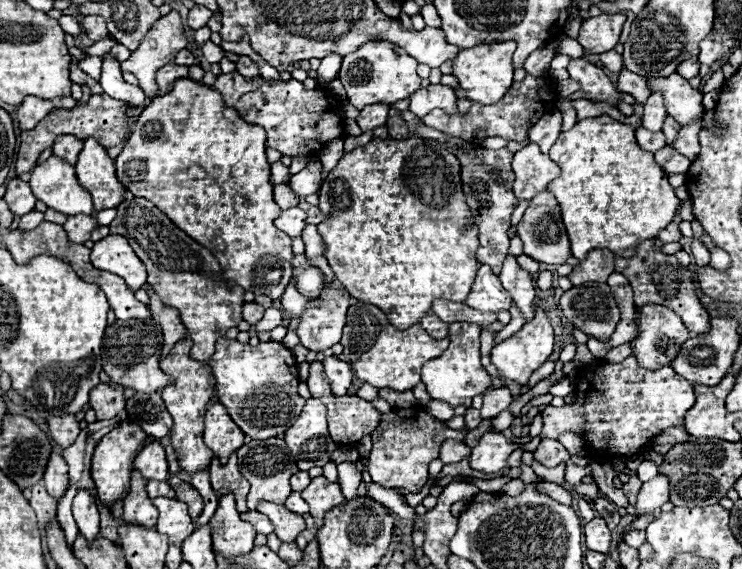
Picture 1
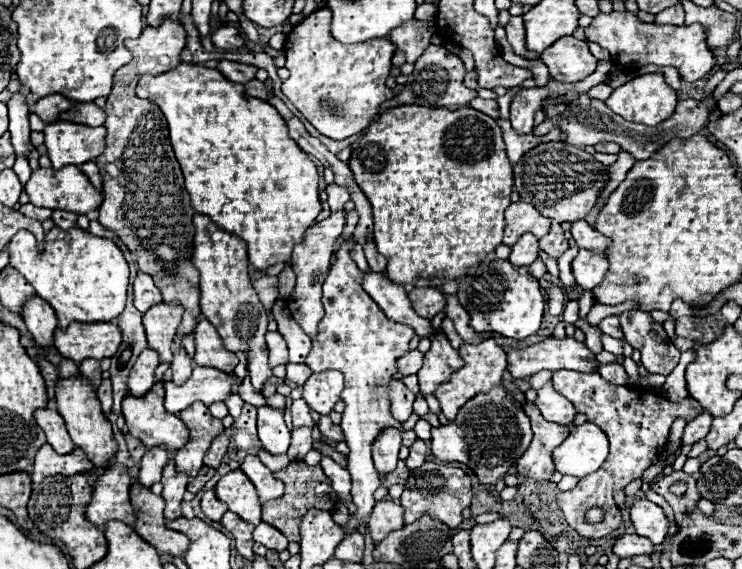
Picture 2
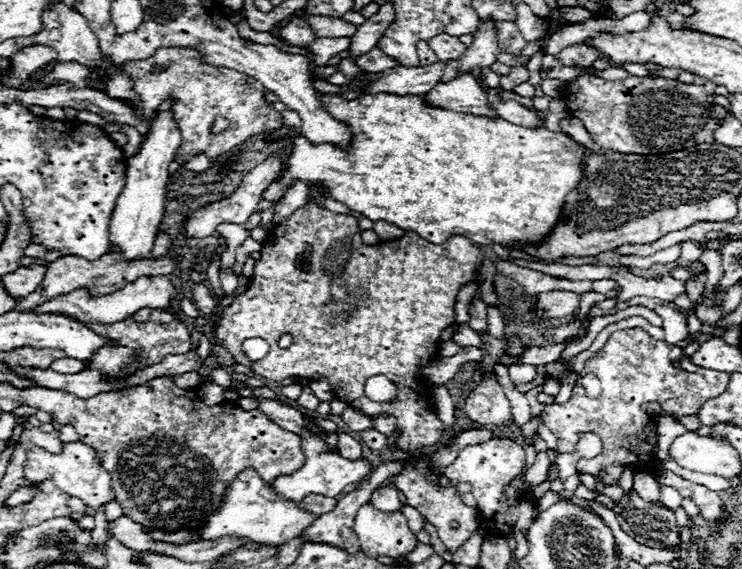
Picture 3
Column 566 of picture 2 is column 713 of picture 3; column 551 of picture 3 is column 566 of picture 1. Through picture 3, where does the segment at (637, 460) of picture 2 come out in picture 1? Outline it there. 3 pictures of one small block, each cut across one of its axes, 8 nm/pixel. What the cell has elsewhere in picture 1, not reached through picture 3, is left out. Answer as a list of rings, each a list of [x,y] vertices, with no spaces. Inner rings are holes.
[[[628,356],[620,364],[610,364],[610,362],[598,362],[598,364],[588,364],[578,370],[578,386],[574,390],[574,404],[564,404],[560,408],[556,406],[546,406],[542,412],[542,432],[540,438],[554,438],[562,432],[574,432],[584,440],[584,446],[592,458],[600,460],[612,460],[618,456],[632,458],[644,450],[644,446],[652,444],[652,440],[664,432],[670,426],[684,424],[684,414],[694,406],[694,386],[686,382],[682,376],[674,374],[672,366],[664,366],[660,370],[646,370],[638,364],[636,356]]]

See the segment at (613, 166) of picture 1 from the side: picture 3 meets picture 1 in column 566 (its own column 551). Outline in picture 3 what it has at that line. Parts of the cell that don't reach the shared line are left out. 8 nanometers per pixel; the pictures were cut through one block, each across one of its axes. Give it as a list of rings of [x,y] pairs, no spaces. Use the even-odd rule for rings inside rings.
[[[320,94],[320,100],[324,102],[326,110],[346,122],[354,134],[352,138],[352,148],[348,152],[332,146],[332,144],[318,144],[312,146],[304,136],[296,134],[296,138],[292,140],[292,152],[288,156],[288,166],[282,172],[282,178],[272,182],[272,186],[268,186],[268,190],[264,190],[264,200],[276,204],[286,188],[294,182],[294,180],[302,180],[306,184],[322,184],[330,190],[332,198],[346,204],[348,208],[364,214],[370,220],[384,220],[390,224],[396,224],[402,230],[412,230],[418,236],[426,238],[432,244],[442,244],[446,242],[450,236],[466,236],[470,238],[474,244],[482,244],[482,246],[490,246],[490,244],[502,244],[508,252],[514,250],[516,244],[542,244],[544,238],[552,232],[552,228],[560,222],[562,216],[562,208],[566,202],[566,194],[570,190],[574,190],[580,180],[584,178],[584,166],[582,166],[582,156],[584,152],[590,152],[584,144],[572,140],[568,134],[564,132],[552,132],[544,126],[540,128],[524,128],[524,126],[514,126],[502,118],[488,118],[488,116],[472,116],[472,114],[464,114],[464,112],[454,112],[454,110],[440,110],[440,108],[430,108],[424,104],[422,98],[404,98],[404,96],[396,96],[396,94],[362,94],[360,98],[356,98],[356,102],[348,102],[340,96],[330,96],[330,94]]]

